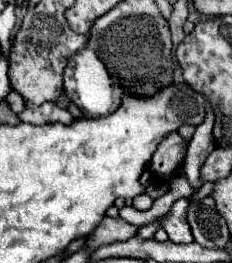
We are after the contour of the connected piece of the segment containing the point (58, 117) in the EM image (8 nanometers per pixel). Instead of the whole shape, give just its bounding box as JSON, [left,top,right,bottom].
[18,103,72,125]

